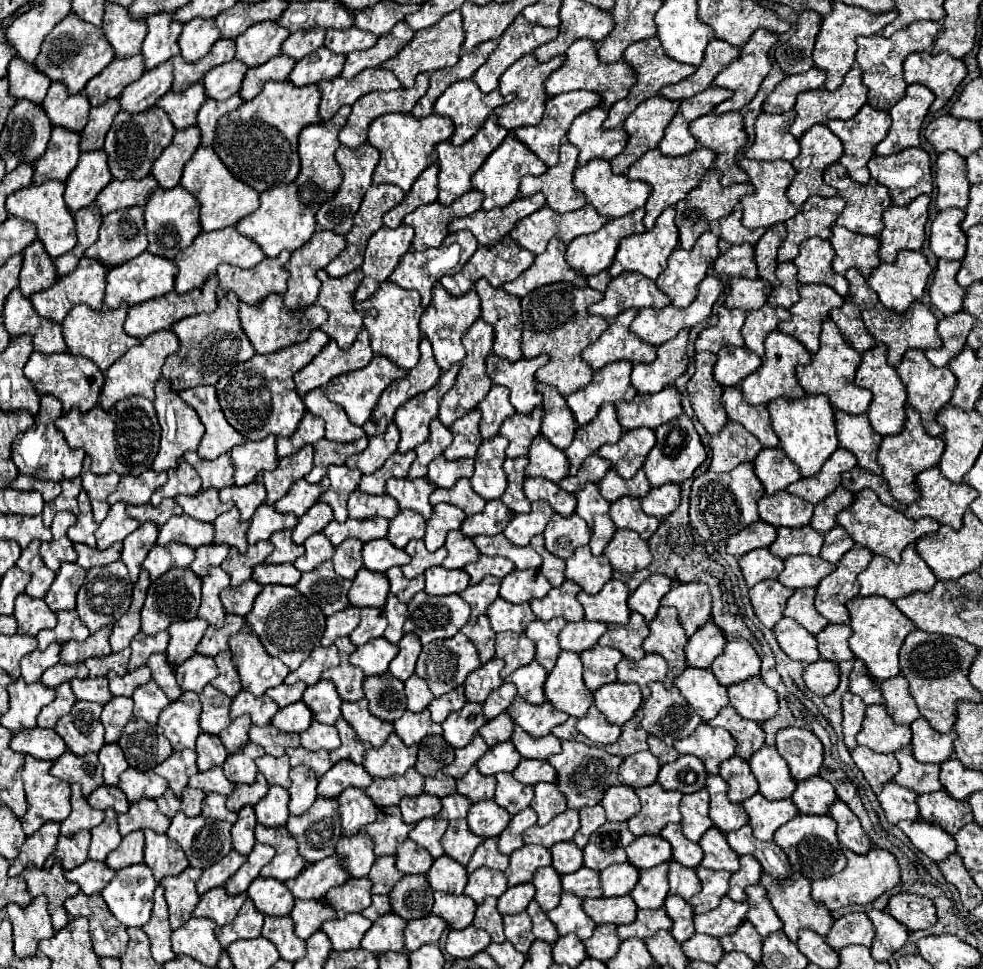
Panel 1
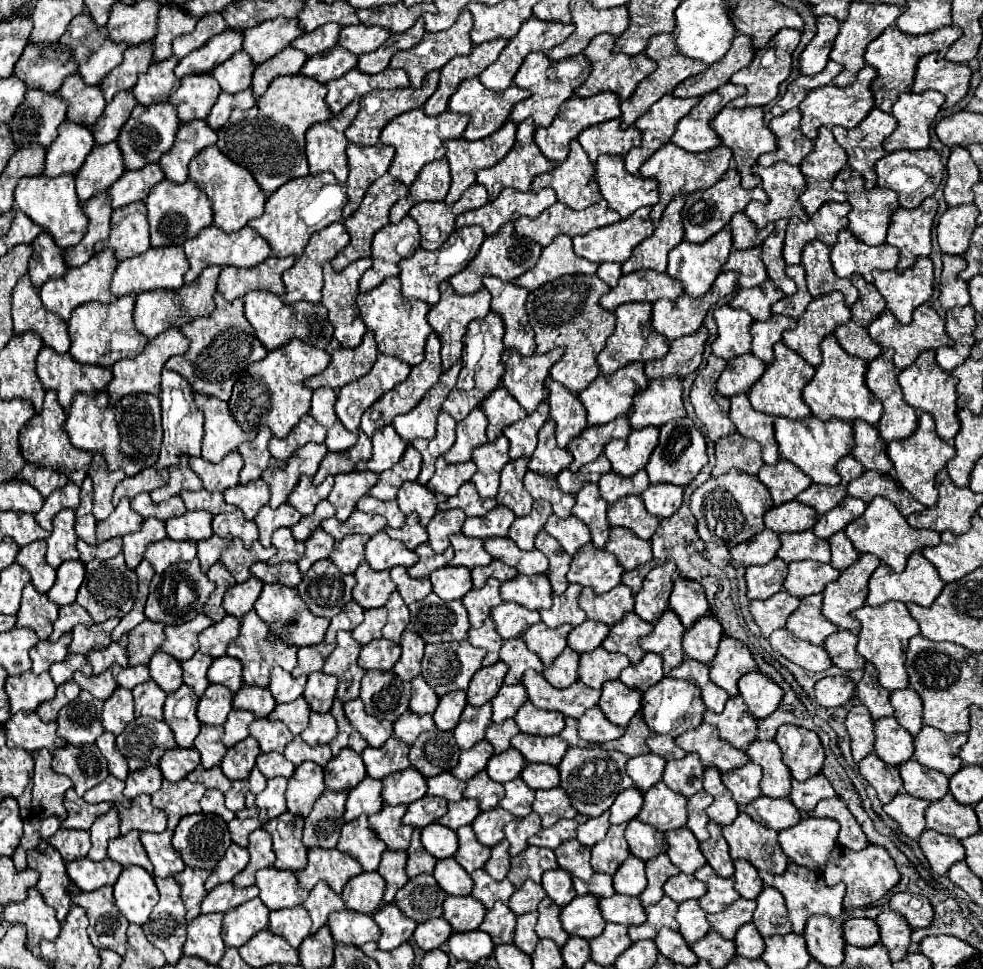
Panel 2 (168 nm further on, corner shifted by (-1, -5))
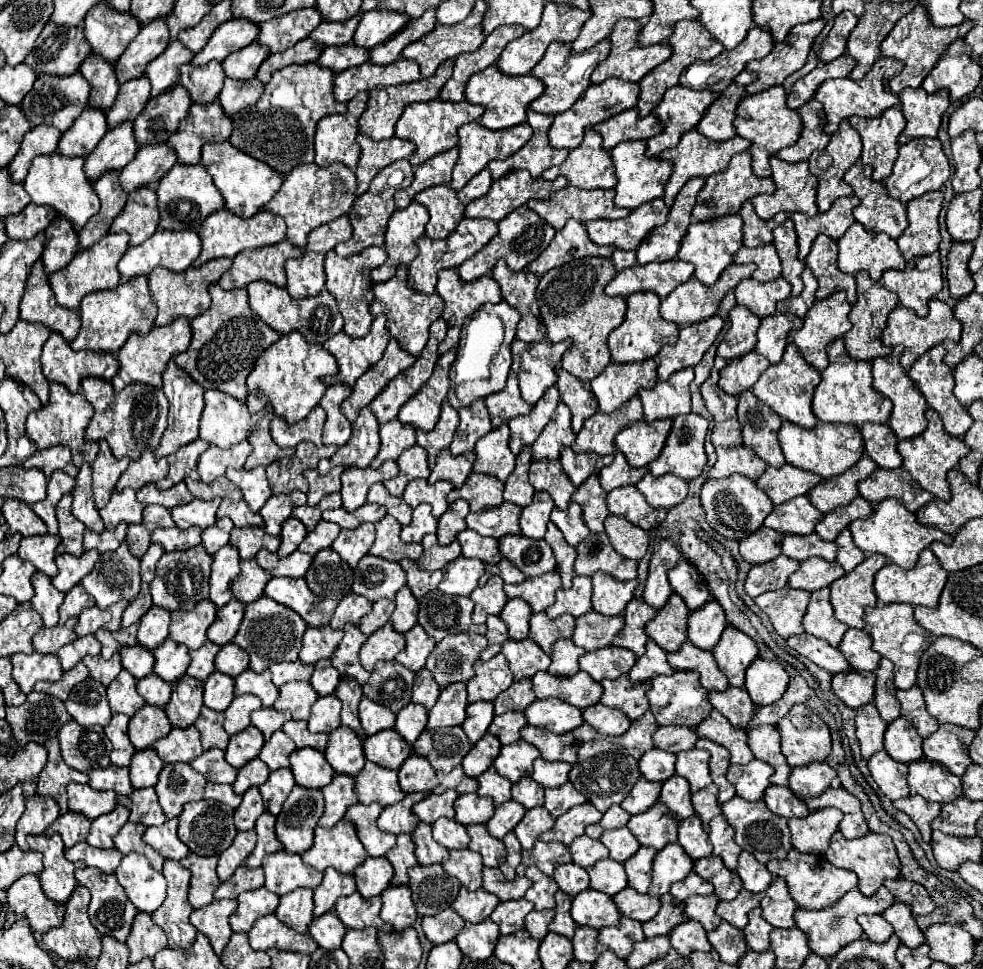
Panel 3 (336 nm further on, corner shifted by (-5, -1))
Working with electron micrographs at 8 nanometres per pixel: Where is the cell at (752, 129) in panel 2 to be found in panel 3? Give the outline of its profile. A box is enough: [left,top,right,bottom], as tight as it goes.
[734,86,802,178]

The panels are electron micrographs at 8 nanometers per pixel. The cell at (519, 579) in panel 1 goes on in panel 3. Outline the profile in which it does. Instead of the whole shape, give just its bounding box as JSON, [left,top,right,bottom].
[504,572,560,614]

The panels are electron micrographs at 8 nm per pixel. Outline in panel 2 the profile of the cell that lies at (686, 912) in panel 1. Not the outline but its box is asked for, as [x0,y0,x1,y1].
[676,900,710,944]

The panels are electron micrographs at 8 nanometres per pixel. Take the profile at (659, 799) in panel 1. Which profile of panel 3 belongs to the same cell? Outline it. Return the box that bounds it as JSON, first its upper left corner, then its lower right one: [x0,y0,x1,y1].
[660,776,694,818]

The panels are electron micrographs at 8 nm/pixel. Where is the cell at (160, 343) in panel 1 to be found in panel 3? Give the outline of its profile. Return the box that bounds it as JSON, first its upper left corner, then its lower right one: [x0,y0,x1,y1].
[112,318,192,392]

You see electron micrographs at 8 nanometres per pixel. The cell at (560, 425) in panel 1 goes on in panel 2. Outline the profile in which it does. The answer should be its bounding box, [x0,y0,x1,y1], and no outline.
[546,380,586,448]

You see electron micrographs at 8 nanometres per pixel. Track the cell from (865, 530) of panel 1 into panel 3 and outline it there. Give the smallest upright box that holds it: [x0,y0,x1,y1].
[850,498,952,568]

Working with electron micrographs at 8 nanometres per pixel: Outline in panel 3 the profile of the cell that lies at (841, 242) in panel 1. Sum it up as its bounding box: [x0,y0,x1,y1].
[838,222,906,280]

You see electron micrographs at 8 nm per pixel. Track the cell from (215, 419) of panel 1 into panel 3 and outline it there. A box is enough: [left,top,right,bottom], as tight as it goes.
[200,390,254,448]

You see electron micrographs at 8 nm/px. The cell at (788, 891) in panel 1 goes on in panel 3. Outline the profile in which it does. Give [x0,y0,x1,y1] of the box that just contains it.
[766,848,858,910]

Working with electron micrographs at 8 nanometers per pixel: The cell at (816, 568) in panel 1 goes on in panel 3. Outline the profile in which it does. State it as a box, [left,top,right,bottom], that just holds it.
[788,558,846,592]

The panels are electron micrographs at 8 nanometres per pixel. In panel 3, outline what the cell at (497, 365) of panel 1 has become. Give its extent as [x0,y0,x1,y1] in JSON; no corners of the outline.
[512,340,572,404]

